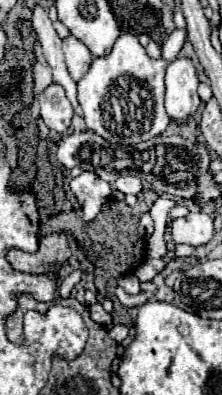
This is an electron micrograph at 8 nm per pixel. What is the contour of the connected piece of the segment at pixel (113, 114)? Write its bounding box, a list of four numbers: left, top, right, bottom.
[78,30,186,144]

